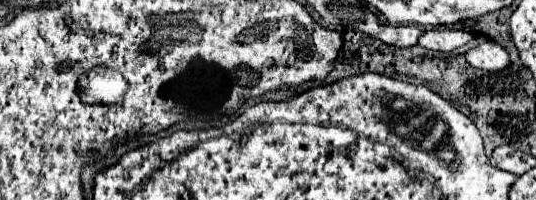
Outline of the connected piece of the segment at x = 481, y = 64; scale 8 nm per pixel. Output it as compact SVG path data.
M486 40L486 42L480 42L478 46L474 46L466 52L466 62L472 68L496 72L496 70L506 68L510 58L508 58L506 50L500 44L494 44L492 40Z

